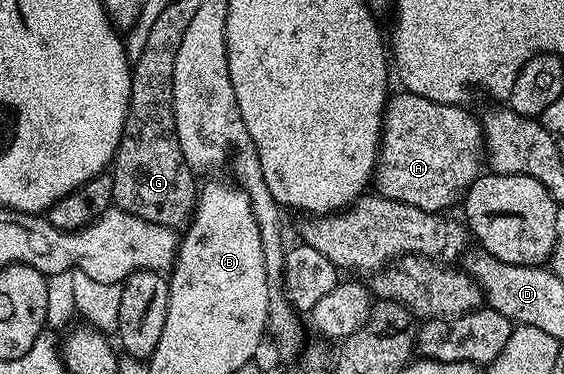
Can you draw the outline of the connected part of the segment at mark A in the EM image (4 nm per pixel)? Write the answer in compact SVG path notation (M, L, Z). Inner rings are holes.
M392 93L383 111L383 133L379 140L377 169L373 175L373 186L384 198L404 202L413 208L428 212L443 212L446 206L460 201L467 187L479 177L479 158L485 154L485 132L480 119L474 118L462 105L449 102L434 102L425 96Z

